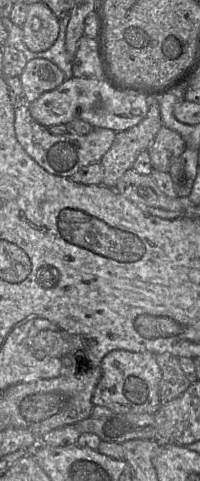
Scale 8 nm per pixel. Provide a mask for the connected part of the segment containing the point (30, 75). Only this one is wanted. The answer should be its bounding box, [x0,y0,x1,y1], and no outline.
[20,58,65,103]

